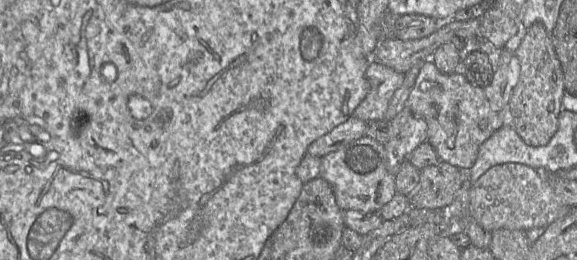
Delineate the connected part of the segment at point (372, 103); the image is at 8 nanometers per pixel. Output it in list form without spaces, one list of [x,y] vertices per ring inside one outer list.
[[[370,59],[366,78],[370,90],[355,109],[353,116],[368,123],[385,118],[389,103],[396,90],[402,85],[405,74]]]

